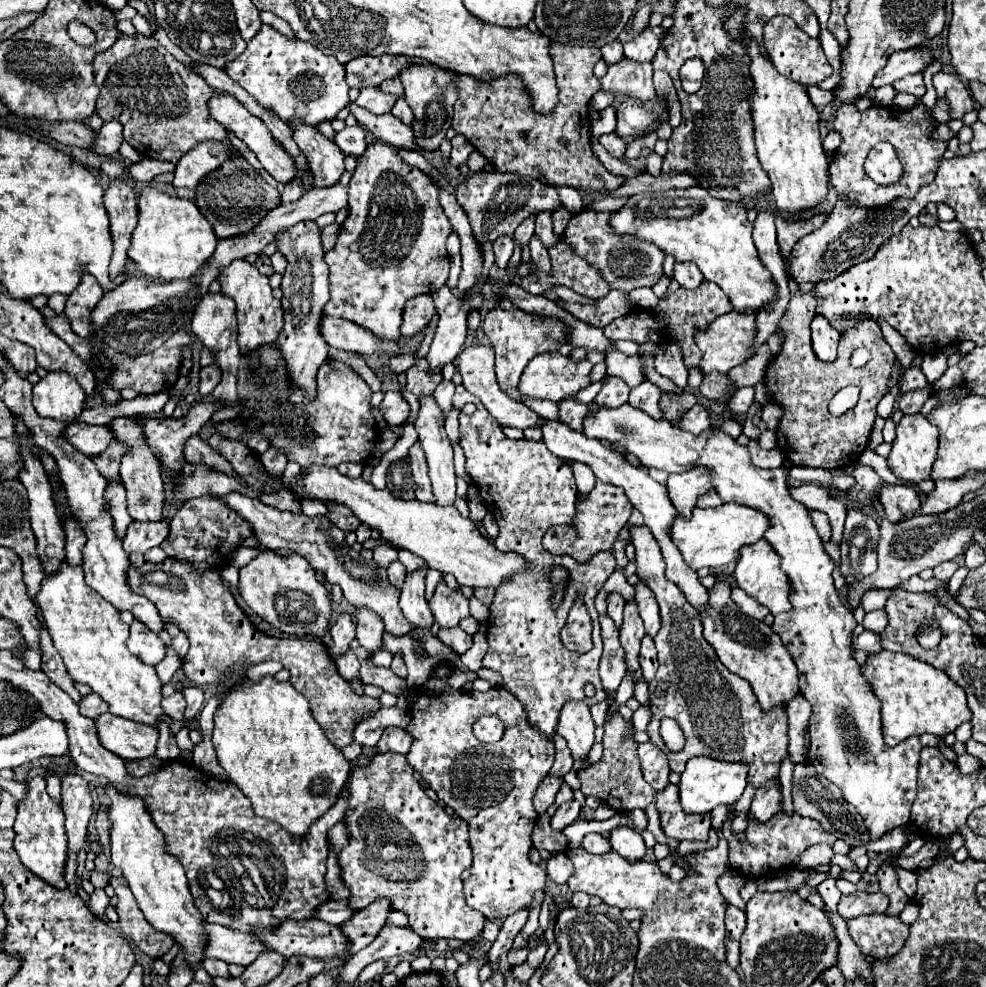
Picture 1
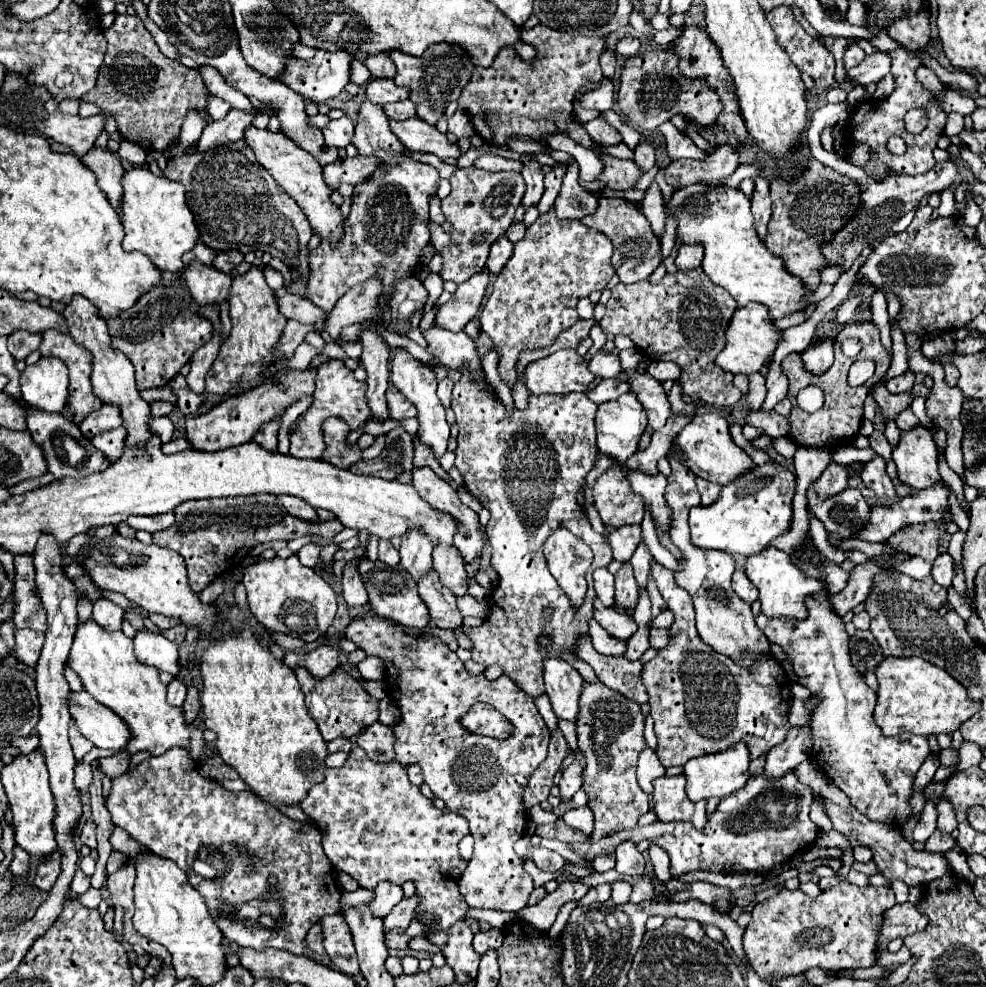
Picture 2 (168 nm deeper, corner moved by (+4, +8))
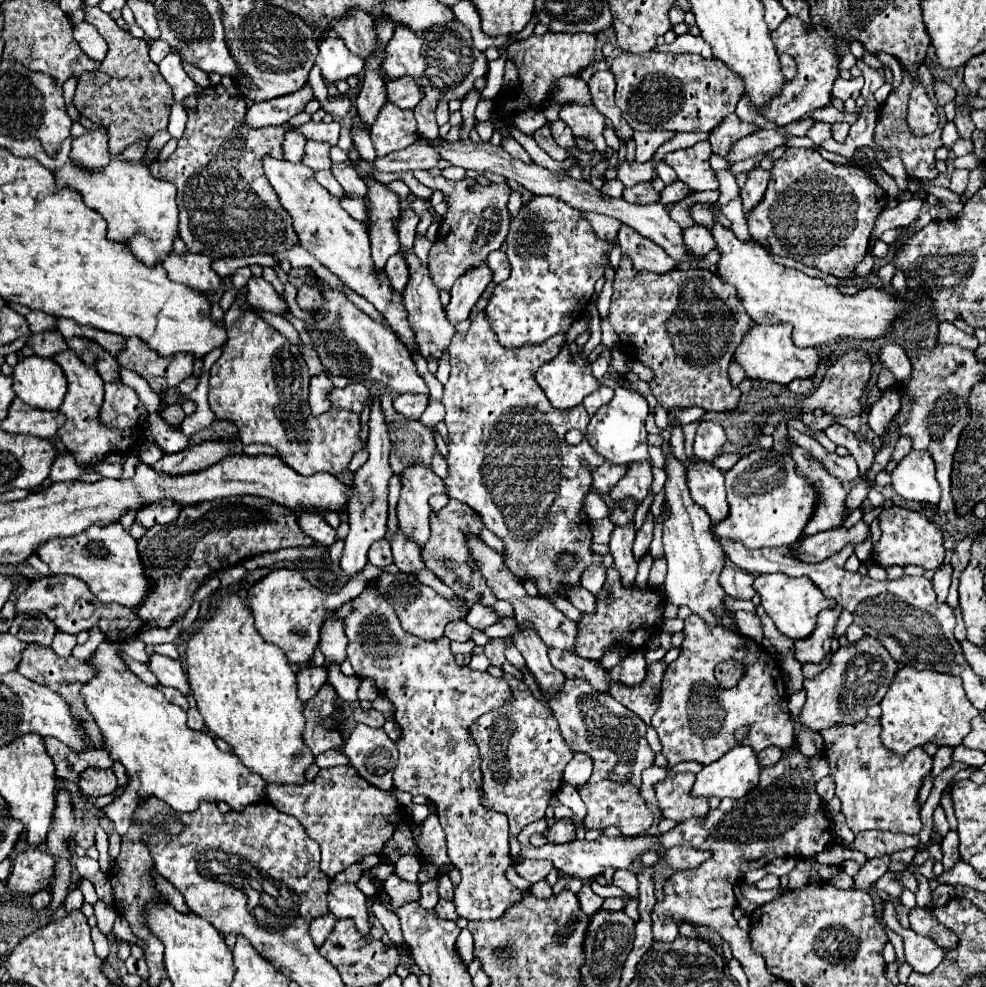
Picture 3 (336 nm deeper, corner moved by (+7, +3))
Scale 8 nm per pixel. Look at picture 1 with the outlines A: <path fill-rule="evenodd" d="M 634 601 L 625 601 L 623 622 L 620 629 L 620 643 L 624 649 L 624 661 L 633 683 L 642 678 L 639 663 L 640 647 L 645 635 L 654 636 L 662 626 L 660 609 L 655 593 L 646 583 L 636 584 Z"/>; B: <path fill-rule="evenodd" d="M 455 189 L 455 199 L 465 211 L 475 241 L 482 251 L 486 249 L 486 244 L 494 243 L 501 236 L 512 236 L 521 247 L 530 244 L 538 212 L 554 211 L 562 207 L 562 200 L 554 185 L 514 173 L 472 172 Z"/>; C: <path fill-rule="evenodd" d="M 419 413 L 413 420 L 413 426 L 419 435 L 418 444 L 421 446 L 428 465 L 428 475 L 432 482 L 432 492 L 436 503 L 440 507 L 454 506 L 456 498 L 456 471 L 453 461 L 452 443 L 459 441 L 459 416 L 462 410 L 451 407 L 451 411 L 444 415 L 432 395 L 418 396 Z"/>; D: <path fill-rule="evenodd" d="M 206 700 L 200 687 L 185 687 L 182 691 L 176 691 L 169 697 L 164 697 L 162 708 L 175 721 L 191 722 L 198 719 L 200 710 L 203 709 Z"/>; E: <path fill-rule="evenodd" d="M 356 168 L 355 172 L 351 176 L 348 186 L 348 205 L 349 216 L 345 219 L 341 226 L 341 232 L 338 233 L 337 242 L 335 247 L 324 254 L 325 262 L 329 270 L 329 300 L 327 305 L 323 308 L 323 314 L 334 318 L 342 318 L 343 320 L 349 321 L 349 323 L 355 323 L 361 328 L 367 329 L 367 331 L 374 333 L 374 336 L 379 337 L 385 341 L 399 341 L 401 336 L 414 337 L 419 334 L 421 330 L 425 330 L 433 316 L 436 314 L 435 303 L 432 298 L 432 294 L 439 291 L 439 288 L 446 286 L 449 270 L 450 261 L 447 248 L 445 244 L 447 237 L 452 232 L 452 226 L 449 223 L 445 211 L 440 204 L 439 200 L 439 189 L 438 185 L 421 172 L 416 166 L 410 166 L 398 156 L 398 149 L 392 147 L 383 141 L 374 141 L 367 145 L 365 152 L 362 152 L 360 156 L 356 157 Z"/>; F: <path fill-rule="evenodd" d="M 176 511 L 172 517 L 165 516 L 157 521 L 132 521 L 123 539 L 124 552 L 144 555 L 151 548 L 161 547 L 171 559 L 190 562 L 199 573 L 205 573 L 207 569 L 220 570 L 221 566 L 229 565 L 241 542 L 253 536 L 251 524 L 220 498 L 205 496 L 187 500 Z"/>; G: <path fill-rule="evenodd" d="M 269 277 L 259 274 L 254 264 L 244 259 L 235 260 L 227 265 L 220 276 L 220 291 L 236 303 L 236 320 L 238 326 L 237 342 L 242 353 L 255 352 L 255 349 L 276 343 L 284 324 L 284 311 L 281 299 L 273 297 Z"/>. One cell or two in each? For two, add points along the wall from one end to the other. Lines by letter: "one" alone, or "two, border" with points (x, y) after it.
A: two, border (635, 601), (635, 607), (643, 622), (646, 634)
B: two, border (535, 215), (529, 215), (514, 230), (512, 235)
C: two, border (444, 415), (443, 427), (451, 443)
D: two, border (182, 691), (181, 693), (185, 701), (184, 720)
E: two, border (431, 295), (429, 293), (415, 295), (404, 305), (399, 327), (399, 332), (402, 335)
F: two, border (170, 518), (169, 532), (160, 546)
G: one

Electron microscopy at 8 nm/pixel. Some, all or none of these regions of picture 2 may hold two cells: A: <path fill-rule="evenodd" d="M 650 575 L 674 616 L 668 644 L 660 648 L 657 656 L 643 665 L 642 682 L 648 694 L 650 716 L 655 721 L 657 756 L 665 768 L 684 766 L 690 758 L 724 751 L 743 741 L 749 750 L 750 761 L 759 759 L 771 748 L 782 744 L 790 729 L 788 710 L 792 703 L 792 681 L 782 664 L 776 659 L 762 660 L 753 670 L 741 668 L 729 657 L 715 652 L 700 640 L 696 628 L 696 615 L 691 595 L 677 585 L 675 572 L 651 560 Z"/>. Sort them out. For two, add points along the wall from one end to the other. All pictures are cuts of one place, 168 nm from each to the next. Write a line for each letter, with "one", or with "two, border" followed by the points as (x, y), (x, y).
A: one

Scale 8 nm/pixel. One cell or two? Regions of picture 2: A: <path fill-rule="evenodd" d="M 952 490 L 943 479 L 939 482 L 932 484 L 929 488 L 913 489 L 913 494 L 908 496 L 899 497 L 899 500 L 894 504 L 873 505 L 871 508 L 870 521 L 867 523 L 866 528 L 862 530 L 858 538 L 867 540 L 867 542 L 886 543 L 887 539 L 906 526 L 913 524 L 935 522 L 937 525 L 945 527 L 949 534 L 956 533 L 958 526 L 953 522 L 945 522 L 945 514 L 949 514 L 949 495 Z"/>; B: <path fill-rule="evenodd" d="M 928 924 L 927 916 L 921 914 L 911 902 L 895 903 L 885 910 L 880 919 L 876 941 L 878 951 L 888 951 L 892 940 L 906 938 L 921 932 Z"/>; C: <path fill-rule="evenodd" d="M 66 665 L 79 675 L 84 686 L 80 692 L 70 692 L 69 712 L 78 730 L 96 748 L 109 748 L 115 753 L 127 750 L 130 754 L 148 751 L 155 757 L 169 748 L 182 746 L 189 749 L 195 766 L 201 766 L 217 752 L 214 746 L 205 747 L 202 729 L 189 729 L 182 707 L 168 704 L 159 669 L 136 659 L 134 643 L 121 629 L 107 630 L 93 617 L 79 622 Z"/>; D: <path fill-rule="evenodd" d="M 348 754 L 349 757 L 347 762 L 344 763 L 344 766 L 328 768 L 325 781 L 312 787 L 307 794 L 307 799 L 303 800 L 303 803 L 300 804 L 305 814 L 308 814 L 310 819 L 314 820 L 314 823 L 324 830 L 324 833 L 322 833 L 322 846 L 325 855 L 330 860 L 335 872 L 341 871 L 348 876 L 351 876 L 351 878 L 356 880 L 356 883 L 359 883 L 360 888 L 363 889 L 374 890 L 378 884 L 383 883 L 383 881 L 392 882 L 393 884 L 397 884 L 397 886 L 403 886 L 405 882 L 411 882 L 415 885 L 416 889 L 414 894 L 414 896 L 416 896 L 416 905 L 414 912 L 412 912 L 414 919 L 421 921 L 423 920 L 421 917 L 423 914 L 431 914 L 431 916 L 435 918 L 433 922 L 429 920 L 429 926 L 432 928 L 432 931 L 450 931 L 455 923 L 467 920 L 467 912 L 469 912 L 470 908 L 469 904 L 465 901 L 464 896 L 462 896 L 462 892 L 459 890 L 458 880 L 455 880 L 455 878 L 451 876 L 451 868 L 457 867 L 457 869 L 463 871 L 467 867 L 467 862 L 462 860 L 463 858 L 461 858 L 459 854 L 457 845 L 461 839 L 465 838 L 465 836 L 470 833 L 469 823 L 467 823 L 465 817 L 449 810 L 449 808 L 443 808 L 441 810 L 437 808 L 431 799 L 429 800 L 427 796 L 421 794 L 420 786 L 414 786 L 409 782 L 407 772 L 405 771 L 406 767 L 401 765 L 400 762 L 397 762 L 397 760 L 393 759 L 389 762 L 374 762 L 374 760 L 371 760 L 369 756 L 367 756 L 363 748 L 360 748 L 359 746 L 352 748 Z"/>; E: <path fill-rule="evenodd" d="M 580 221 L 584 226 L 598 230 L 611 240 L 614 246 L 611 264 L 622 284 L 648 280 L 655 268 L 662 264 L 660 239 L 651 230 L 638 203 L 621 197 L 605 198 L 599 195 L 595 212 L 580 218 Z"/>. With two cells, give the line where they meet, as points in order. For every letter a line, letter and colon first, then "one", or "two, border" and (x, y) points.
A: one
B: one
C: two, border (84, 690), (104, 706), (110, 707), (126, 723), (131, 735), (126, 749)
D: one
E: one

